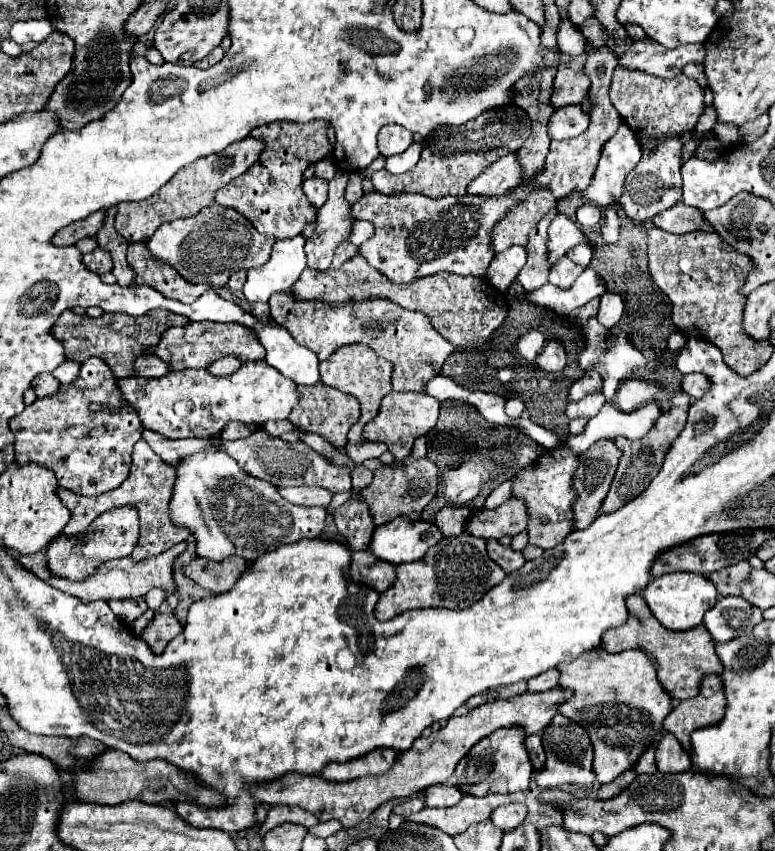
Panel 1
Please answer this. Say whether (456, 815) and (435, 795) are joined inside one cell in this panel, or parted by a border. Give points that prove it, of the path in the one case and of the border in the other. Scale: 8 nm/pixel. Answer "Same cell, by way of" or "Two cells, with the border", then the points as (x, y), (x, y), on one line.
Two cells, with the border (426, 805), (431, 808), (448, 808), (451, 806), (456, 806), (465, 797), (465, 794)

